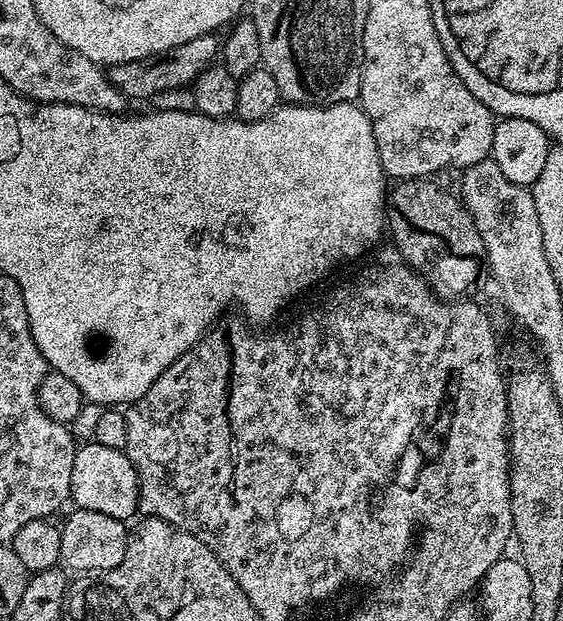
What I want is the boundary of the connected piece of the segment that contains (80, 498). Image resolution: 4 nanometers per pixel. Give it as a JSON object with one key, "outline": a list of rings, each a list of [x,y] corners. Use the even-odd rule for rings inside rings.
{"outline":[[[85,443],[73,455],[71,487],[69,495],[72,504],[79,509],[99,511],[99,515],[111,515],[111,519],[128,522],[133,512],[138,512],[137,468],[122,450],[103,447],[96,443]]]}

